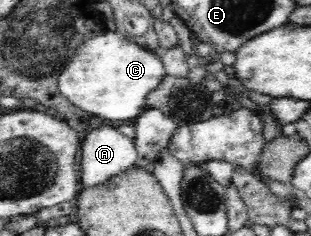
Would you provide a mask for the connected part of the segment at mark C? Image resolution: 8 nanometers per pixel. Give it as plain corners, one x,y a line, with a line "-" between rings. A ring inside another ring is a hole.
107,31
77,47
59,76
59,90
81,110
105,120
121,122
133,120
147,109
148,94
161,84
166,75
157,53
137,45
117,31

